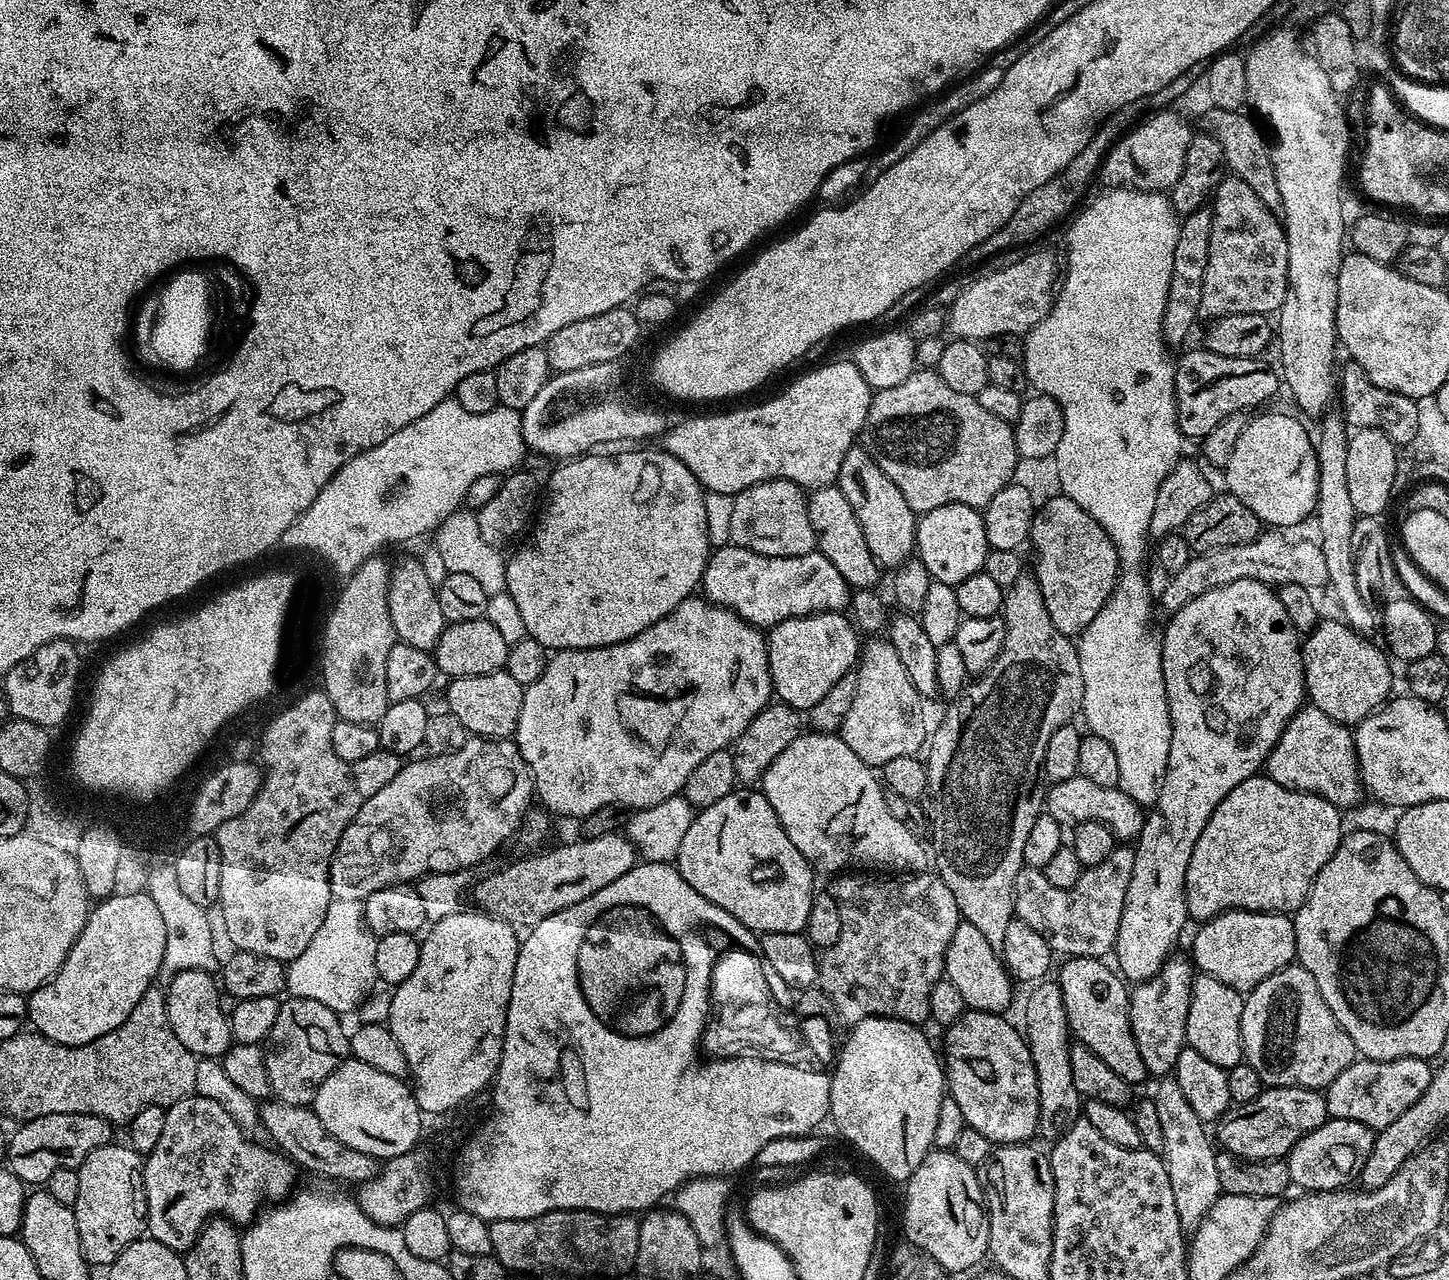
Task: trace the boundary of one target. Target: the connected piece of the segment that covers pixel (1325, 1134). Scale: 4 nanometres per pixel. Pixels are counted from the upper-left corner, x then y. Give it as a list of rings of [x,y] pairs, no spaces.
[[[1335,1118],[1325,1120],[1322,1126],[1318,1126],[1310,1134],[1303,1136],[1287,1154],[1286,1159],[1293,1185],[1297,1189],[1300,1187],[1300,1190],[1307,1190],[1308,1192],[1334,1192],[1351,1185],[1348,1183],[1352,1179],[1355,1181],[1366,1166],[1367,1158],[1372,1152],[1373,1137],[1373,1129],[1367,1128],[1362,1122]]]

